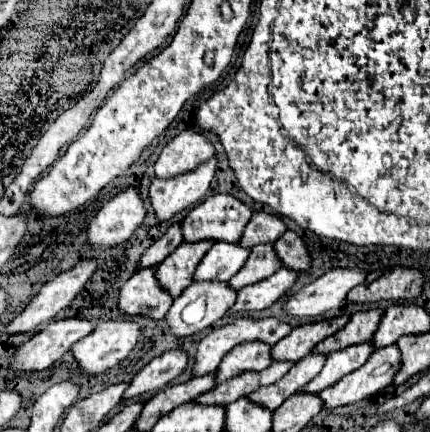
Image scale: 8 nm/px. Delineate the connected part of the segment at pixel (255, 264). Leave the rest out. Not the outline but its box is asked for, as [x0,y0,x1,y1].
[229,244,281,290]

